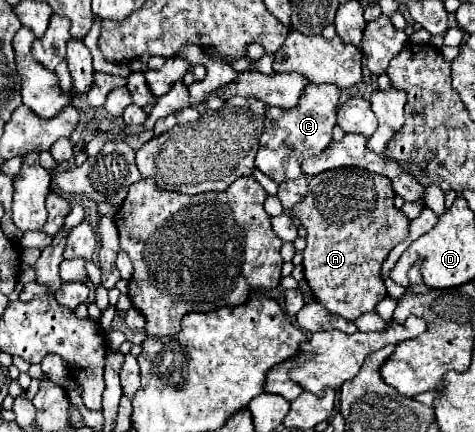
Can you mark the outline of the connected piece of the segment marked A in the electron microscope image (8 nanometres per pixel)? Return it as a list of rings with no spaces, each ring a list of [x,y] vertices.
[[[336,168],[308,182],[308,194],[292,208],[292,216],[306,228],[304,276],[316,302],[332,314],[356,320],[386,298],[380,280],[382,262],[390,250],[408,236],[408,218],[394,206],[392,182],[386,176],[360,170]]]

